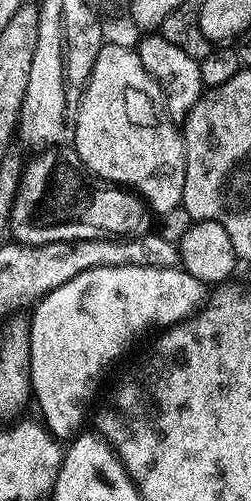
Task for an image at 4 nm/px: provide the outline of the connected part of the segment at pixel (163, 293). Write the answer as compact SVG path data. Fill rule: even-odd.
M100 266L93 270L85 270L81 274L77 274L77 278L73 278L69 282L65 282L61 286L57 286L52 292L47 293L34 305L35 317L30 317L31 326L31 391L33 393L34 403L39 403L39 412L42 423L48 432L60 442L70 441L72 438L80 435L83 419L87 416L87 407L91 404L91 399L95 396L95 391L99 388L98 376L118 358L119 352L123 352L131 343L134 342L135 336L139 336L147 327L152 324L155 330L162 330L171 327L173 324L179 323L181 320L187 319L200 307L205 298L205 286L197 278L193 278L193 274L183 271L182 267L173 268L154 268L153 266Z

